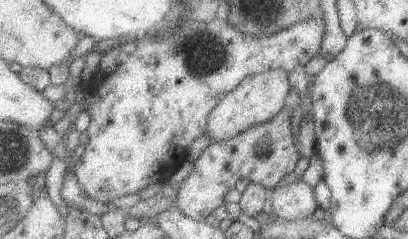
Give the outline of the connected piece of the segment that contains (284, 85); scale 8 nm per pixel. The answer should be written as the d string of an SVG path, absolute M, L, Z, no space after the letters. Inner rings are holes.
M272 69L268 72L260 73L242 82L238 90L234 90L212 114L210 114L210 124L208 136L212 142L226 142L236 138L241 132L249 131L253 126L266 124L274 120L289 99L290 92L293 91L290 82L290 72L284 69Z

